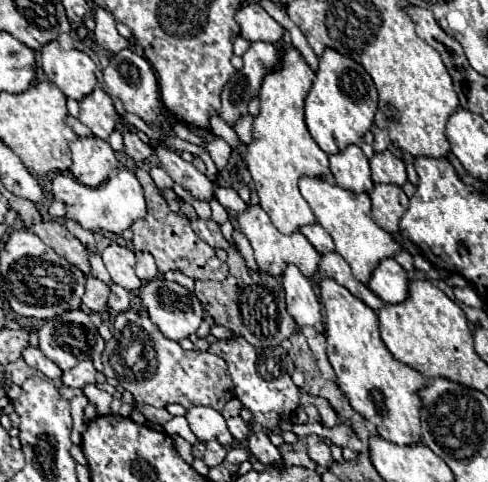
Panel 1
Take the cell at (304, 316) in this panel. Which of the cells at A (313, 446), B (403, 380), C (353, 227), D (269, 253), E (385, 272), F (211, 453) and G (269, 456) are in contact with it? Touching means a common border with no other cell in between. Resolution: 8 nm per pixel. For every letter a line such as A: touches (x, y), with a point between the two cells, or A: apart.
A: apart
B: touches (322, 312)
C: apart
D: touches (298, 269)
E: apart
F: apart
G: apart

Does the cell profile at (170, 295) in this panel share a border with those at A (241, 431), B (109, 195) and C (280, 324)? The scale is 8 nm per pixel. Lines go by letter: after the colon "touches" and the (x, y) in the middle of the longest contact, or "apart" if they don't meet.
A: apart
B: apart
C: touches (199, 300)

